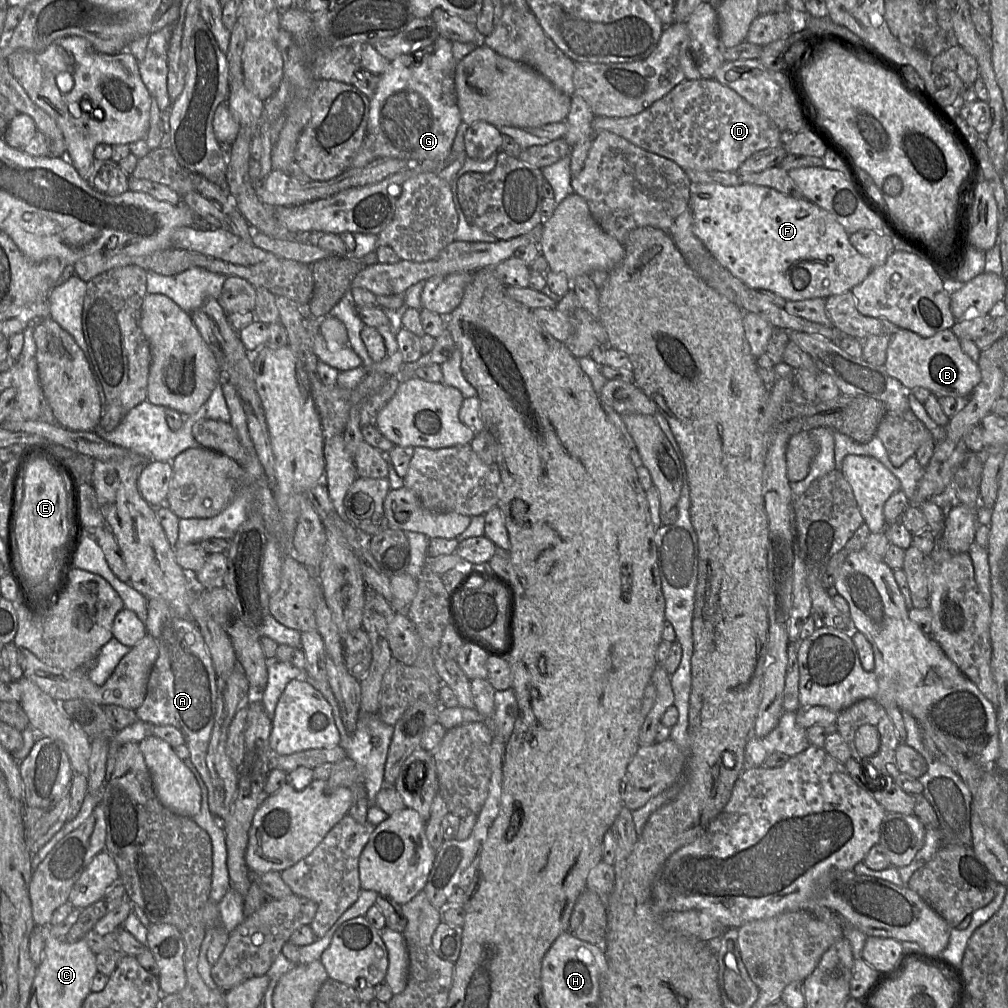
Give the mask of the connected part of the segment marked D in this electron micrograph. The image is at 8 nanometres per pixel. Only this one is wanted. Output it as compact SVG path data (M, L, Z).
M715 79L685 80L639 114L594 116L594 132L608 131L674 161L684 170L737 172L753 153L783 144L784 135L763 113Z

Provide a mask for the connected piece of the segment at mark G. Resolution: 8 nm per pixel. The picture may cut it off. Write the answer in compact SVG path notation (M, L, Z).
M439 36L434 42L418 46L390 61L388 68L379 75L376 91L370 98L367 126L376 158L404 159L411 163L448 163L452 159L453 141L462 123L455 88L457 61L452 53L452 43L448 38Z

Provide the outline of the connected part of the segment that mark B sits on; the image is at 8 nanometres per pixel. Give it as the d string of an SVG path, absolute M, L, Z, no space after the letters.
M899 329L891 335L883 367L889 376L897 379L907 389L923 387L937 397L968 398L981 380L978 363L962 350L960 339L951 329L939 331L928 338Z

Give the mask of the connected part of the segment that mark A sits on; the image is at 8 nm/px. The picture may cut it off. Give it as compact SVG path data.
M147 599L146 630L158 645L158 657L149 676L146 697L135 711L138 720L154 725L171 725L185 737L190 759L208 789L208 805L215 813L214 787L206 755L217 711L217 676L202 635L191 618L175 616L161 600Z

